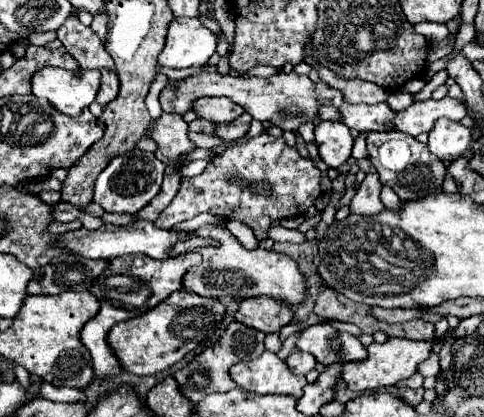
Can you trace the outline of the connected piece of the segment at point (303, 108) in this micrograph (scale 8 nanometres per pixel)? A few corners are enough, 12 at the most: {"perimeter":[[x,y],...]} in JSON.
{"perimeter":[[217,72],[165,86],[163,112],[227,96],[255,120],[295,132],[343,94],[309,76]]}

